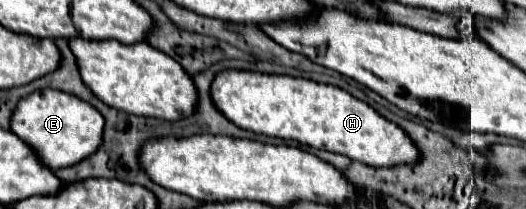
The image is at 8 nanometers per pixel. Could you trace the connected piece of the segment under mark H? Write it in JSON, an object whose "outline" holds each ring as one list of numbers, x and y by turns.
{"outline":[[222,71,212,83,212,99,232,123,260,135,296,139,298,143,340,153,372,167,394,167,420,161,418,147,402,127,334,85,290,75]]}

